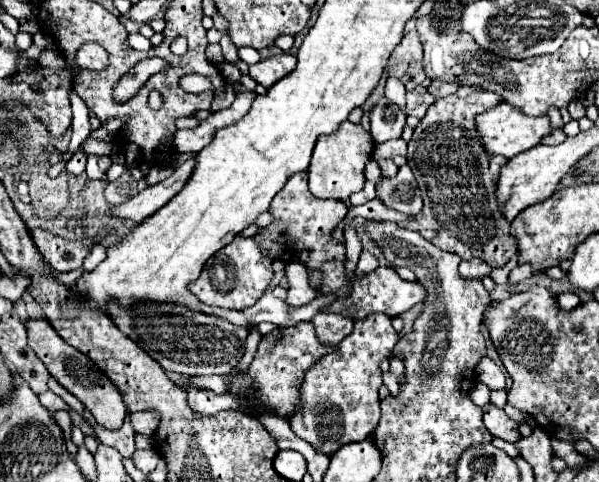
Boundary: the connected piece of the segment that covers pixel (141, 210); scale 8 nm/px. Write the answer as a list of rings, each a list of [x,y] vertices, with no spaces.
[[[195,156],[185,160],[179,168],[175,168],[175,172],[167,180],[163,180],[155,186],[147,186],[143,192],[139,192],[131,200],[127,200],[119,206],[113,206],[111,212],[121,218],[131,218],[135,222],[143,222],[147,216],[155,214],[161,206],[165,206],[187,184],[193,170],[195,170]]]

